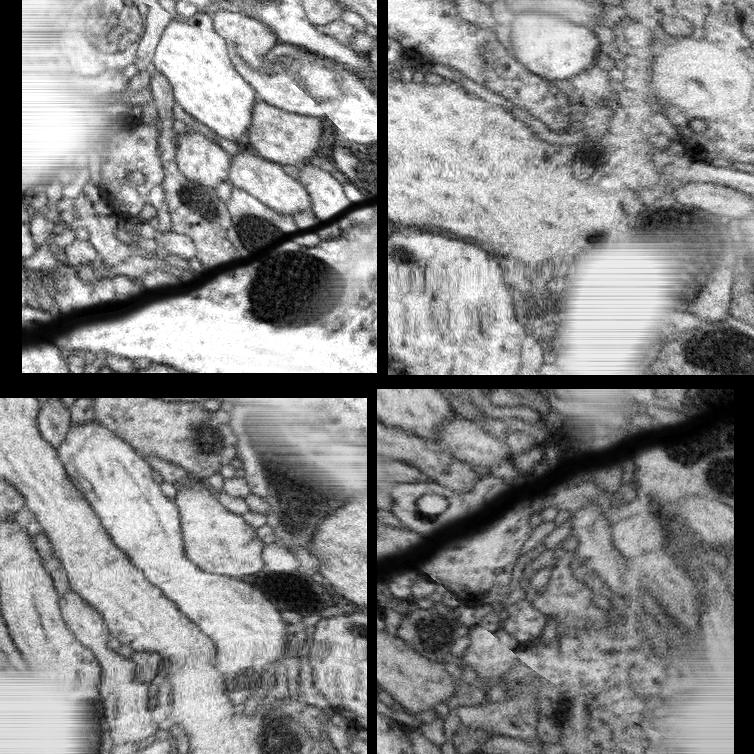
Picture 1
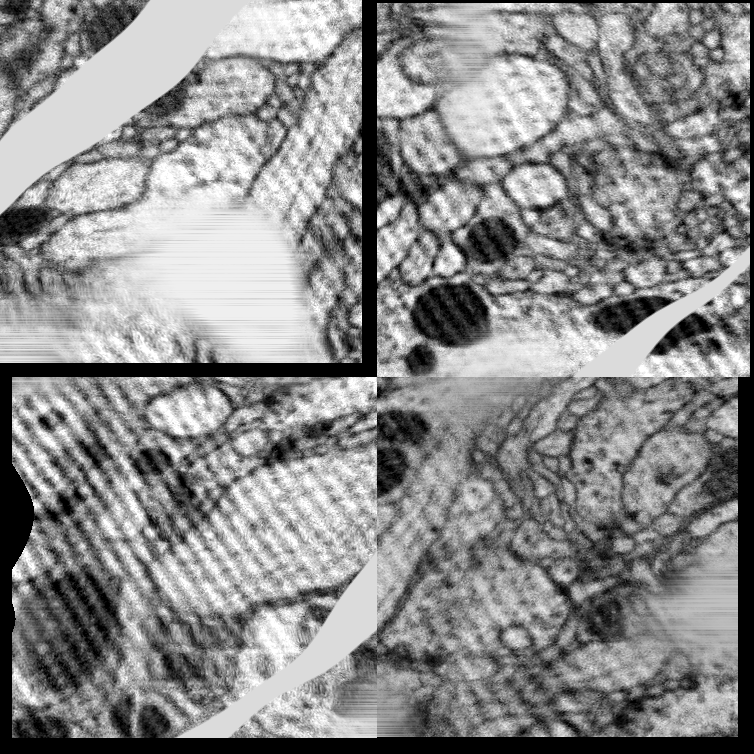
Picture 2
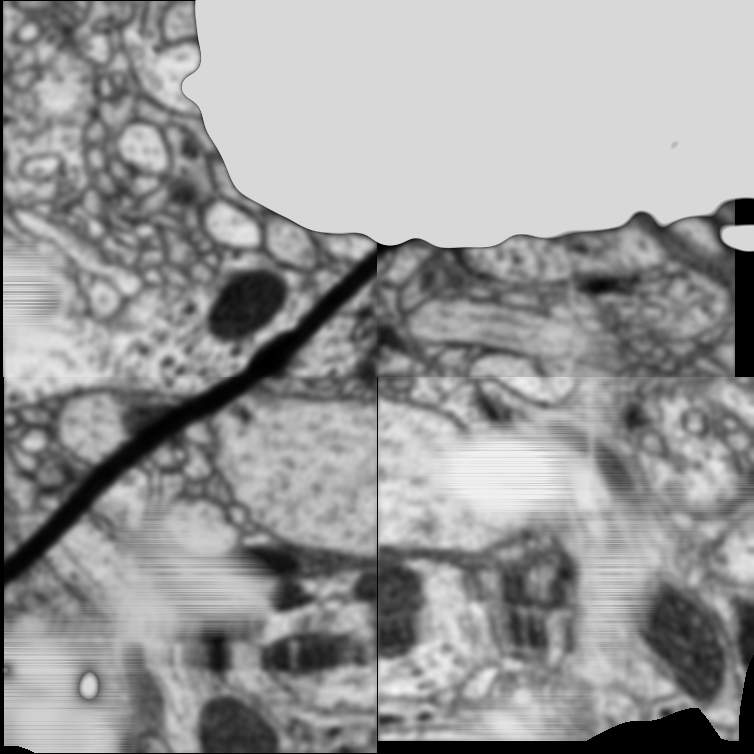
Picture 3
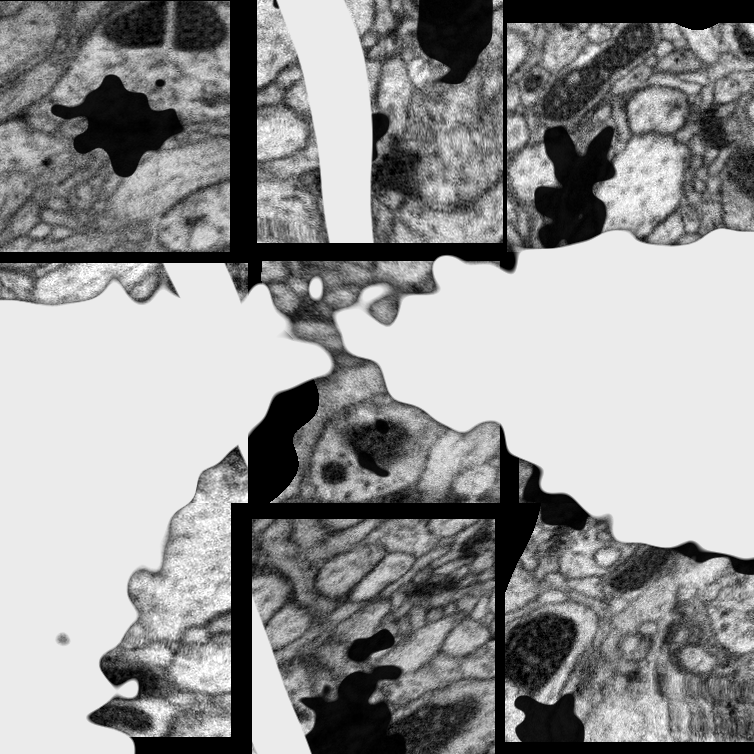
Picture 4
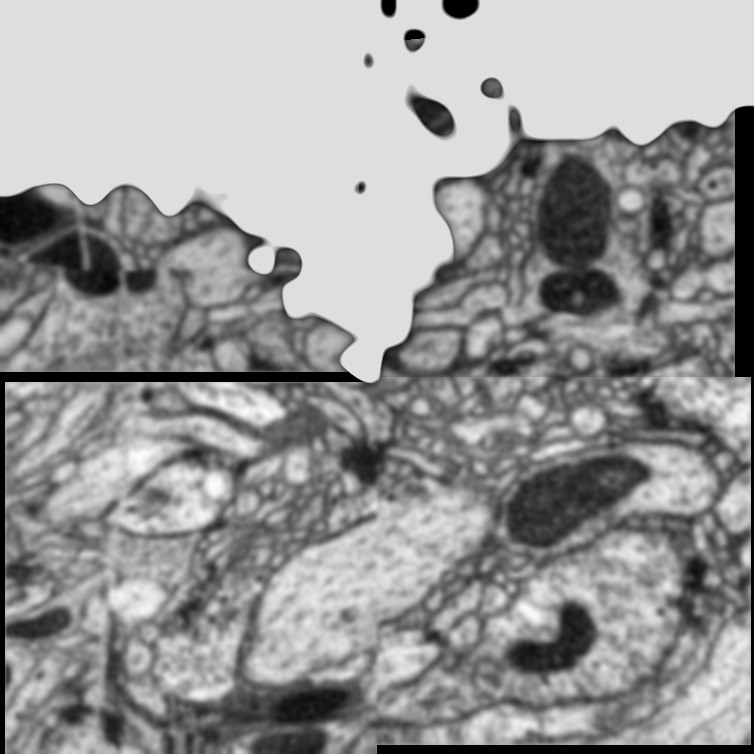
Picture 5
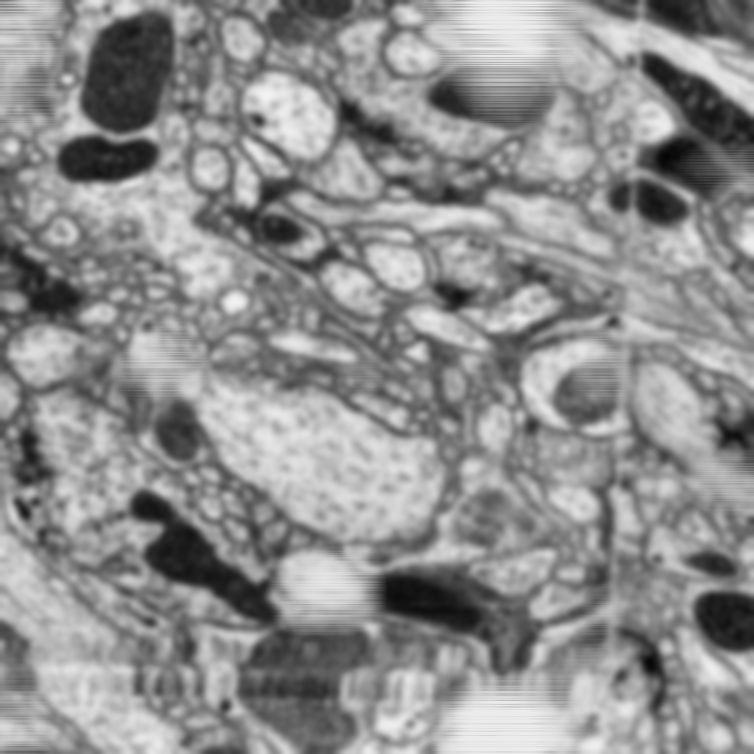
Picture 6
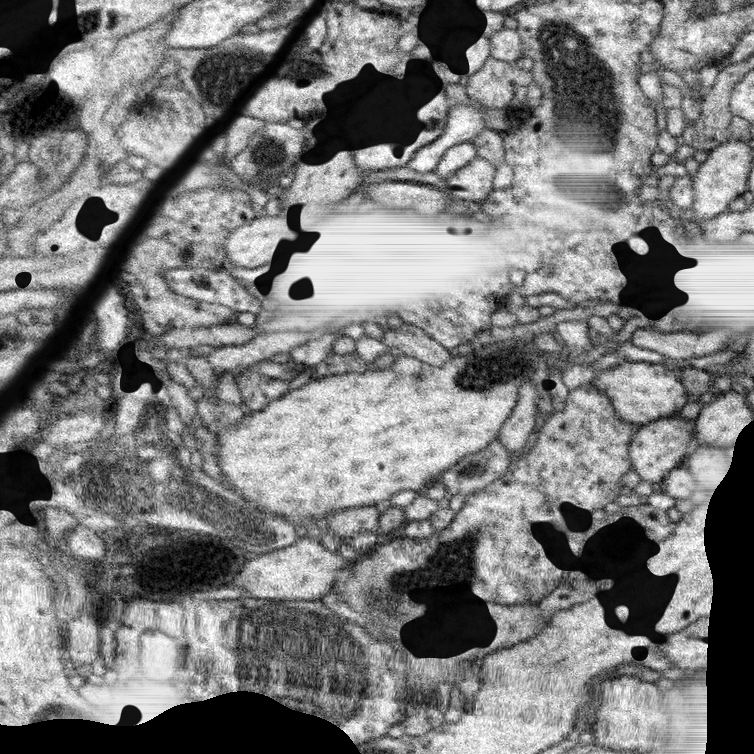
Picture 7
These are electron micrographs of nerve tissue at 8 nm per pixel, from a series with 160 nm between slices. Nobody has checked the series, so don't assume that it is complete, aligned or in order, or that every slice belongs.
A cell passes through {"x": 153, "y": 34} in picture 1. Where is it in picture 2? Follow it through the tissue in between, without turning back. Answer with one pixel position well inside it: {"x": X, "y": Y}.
{"x": 578, "y": 29}

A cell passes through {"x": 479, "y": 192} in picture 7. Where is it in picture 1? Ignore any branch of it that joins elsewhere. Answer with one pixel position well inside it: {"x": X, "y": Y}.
{"x": 196, "y": 158}

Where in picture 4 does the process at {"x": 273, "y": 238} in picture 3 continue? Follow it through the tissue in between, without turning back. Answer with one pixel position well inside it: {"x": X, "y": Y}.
{"x": 289, "y": 626}

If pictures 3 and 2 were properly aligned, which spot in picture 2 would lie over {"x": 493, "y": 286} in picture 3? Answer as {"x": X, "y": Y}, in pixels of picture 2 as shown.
{"x": 539, "y": 646}

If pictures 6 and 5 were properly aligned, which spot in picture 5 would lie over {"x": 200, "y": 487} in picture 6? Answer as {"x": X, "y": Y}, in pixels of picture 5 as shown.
{"x": 512, "y": 582}

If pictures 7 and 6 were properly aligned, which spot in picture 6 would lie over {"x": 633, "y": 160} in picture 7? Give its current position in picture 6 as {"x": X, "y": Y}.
{"x": 70, "y": 123}

